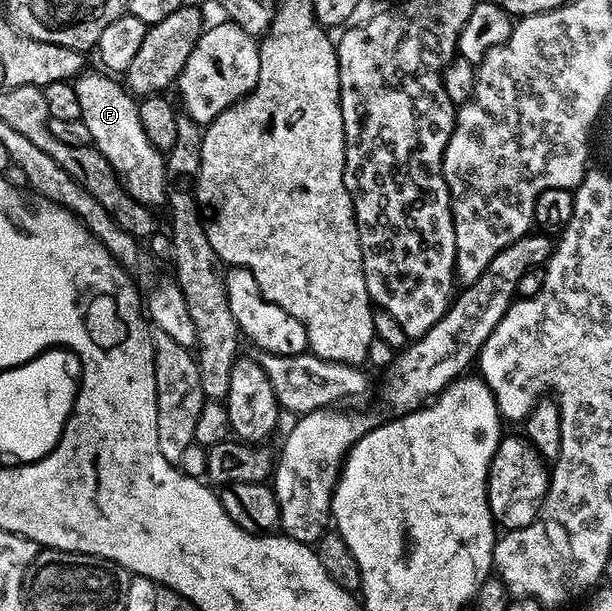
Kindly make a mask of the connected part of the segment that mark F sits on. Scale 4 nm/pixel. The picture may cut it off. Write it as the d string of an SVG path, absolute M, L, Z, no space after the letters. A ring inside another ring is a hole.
M101 71L89 72L82 72L72 84L75 95L79 95L80 121L86 124L90 131L92 148L102 153L107 163L111 163L122 187L136 201L150 207L164 206L166 154L156 149L151 139L147 139L143 123L139 123L138 102L120 80Z

